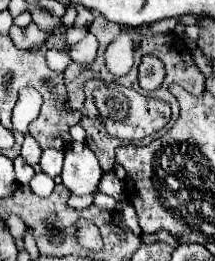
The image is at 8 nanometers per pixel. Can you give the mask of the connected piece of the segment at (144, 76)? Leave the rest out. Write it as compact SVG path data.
M145 56L139 66L139 86L145 90L155 90L165 80L163 62L155 56Z

